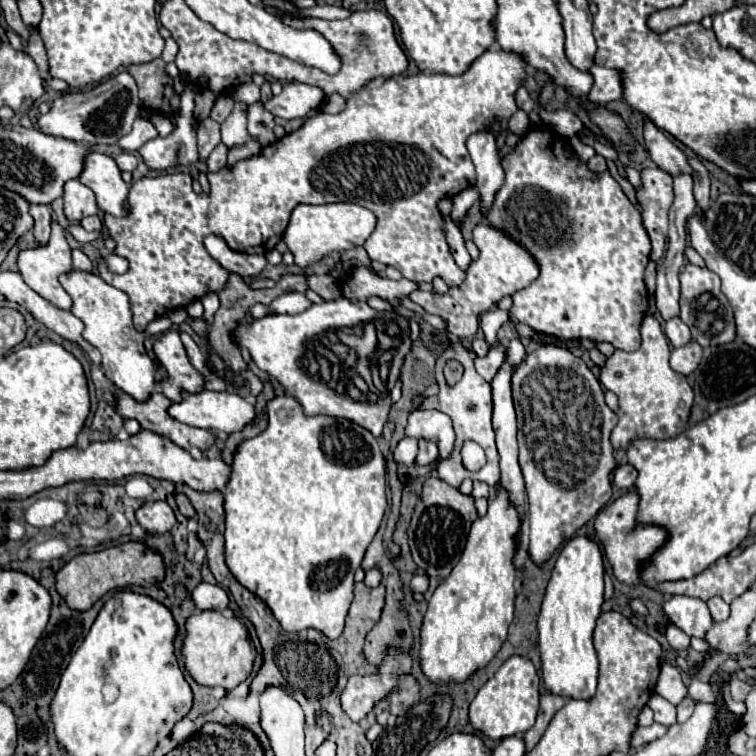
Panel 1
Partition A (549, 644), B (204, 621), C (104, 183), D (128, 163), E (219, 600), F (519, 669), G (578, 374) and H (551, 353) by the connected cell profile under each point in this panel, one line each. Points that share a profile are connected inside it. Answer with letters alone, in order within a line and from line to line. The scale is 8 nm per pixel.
A
B
C
D
E
F
G H

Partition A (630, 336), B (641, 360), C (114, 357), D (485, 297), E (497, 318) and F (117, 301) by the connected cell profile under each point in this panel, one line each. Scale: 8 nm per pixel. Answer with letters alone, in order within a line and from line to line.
A
B
C F
D
E

